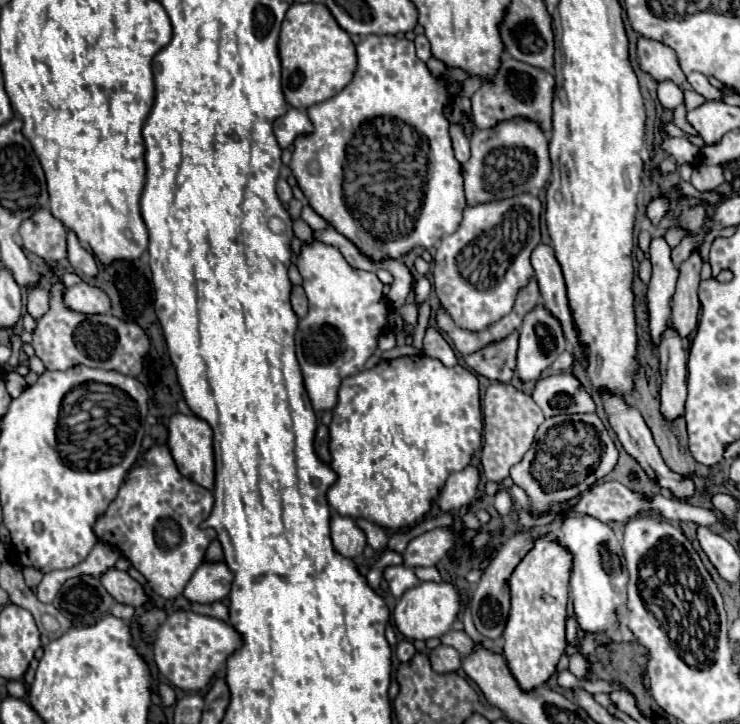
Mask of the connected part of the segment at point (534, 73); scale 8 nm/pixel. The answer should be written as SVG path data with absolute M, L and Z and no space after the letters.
M503 54L503 66L499 68L493 82L483 84L471 98L473 102L473 124L479 130L493 128L503 120L523 118L535 122L547 136L551 130L551 102L555 94L555 78L551 72L523 64L513 56Z

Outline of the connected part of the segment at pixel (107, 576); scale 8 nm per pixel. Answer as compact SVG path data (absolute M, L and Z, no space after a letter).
M107 568L101 576L101 584L107 588L107 592L121 604L129 604L133 608L141 608L149 602L147 594L143 592L143 586L135 582L127 572L117 568Z

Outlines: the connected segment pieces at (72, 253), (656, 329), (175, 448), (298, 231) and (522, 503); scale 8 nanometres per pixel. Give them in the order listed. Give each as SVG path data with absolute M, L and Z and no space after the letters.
M67 230L67 248L69 248L69 262L73 266L73 270L79 274L79 276L95 276L97 274L97 264L95 264L95 258L91 252L87 252L79 238L75 236L75 232Z
M653 238L649 246L653 276L647 290L647 304L649 304L649 328L653 342L659 344L663 330L671 318L671 296L677 284L677 268L671 262L671 248L665 238Z
M173 414L169 418L169 438L167 438L167 446L171 450L171 456L179 468L179 472L183 476L187 476L189 480L197 482L199 486L213 490L215 484L215 460L213 460L213 432L211 426L201 420L199 416L185 416L185 414Z
M301 218L293 222L293 232L295 232L295 236L297 236L303 244L311 244L311 242L313 242L313 230L311 230Z
M513 484L510 487L510 492L511 492L511 495L513 496L514 500L515 500L514 511L520 510L521 508L527 508L528 496L522 488Z

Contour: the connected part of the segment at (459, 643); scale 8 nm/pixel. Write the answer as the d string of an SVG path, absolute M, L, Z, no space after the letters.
M455 630L441 636L441 644L453 646L461 654L461 658L467 656L467 652L471 652L471 648L475 648L475 642L465 632L455 632Z

